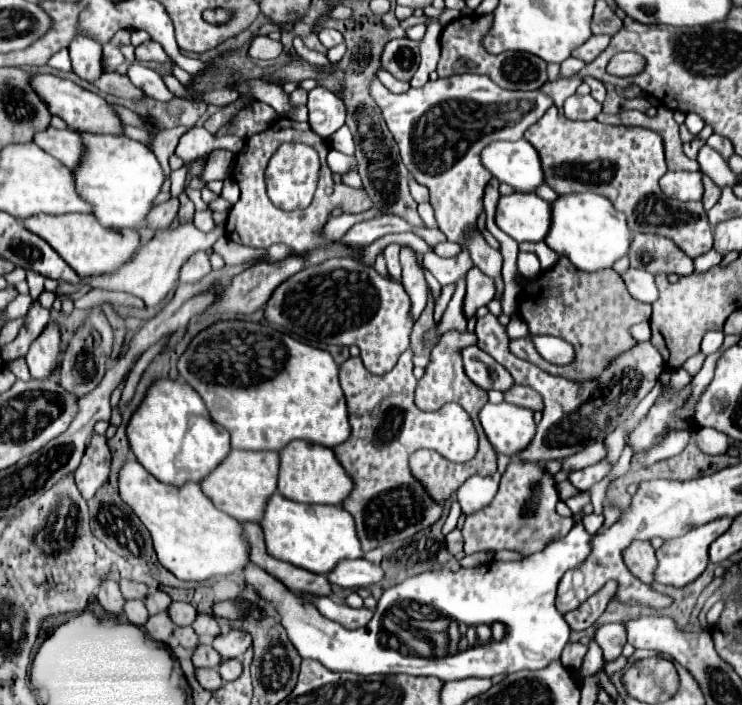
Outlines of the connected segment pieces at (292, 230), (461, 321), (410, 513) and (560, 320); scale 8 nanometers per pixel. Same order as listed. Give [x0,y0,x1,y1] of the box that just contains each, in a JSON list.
[[226,117,372,253],[424,279,466,349],[334,349,478,553],[510,257,652,383]]

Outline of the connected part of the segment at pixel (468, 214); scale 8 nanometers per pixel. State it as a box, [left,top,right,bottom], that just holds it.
[372,73,554,299]

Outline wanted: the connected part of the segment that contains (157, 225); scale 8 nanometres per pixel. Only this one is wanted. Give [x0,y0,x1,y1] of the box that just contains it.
[144,199,178,231]

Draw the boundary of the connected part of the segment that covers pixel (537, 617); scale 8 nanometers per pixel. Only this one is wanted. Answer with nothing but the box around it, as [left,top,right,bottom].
[244,521,590,681]

